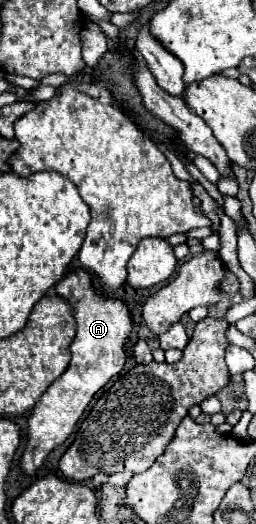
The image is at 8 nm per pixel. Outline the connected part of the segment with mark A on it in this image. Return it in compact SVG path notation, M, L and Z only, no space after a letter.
M76 268L66 274L56 284L56 292L74 308L78 328L76 338L70 344L72 360L68 370L42 394L28 420L28 444L20 458L20 468L26 474L34 474L44 458L70 436L92 396L124 368L124 338L132 332L132 318L126 302L98 294L92 286L92 276L86 270Z

